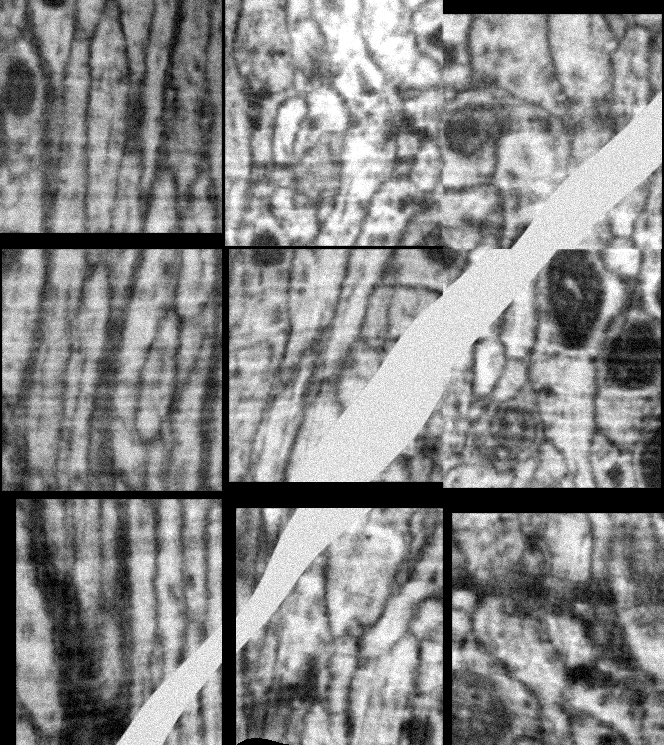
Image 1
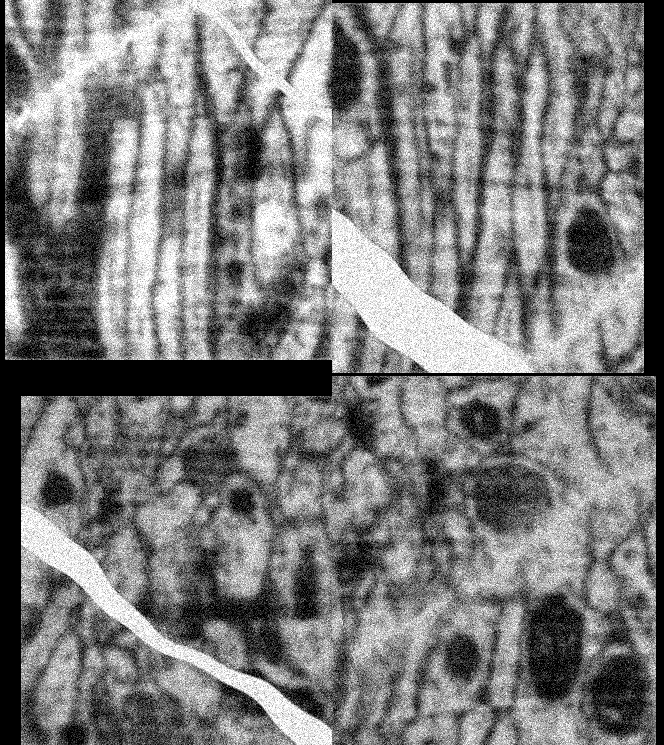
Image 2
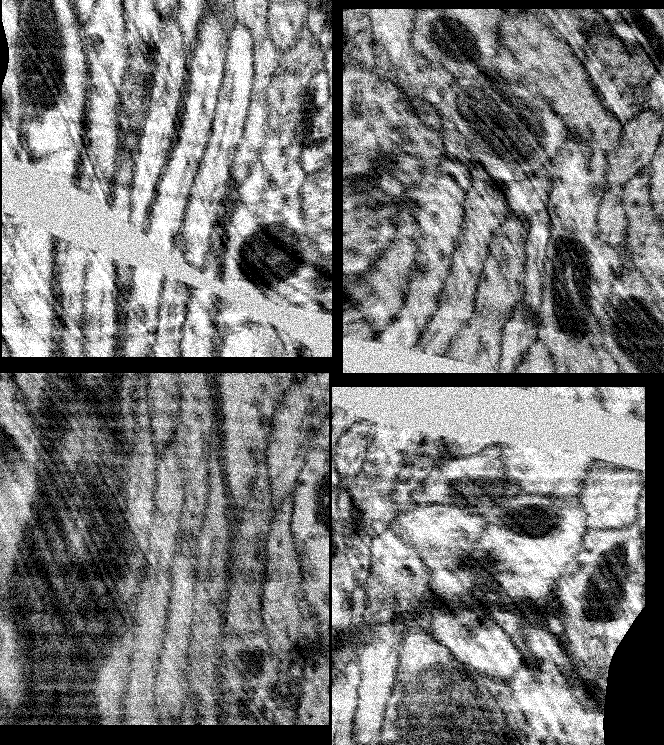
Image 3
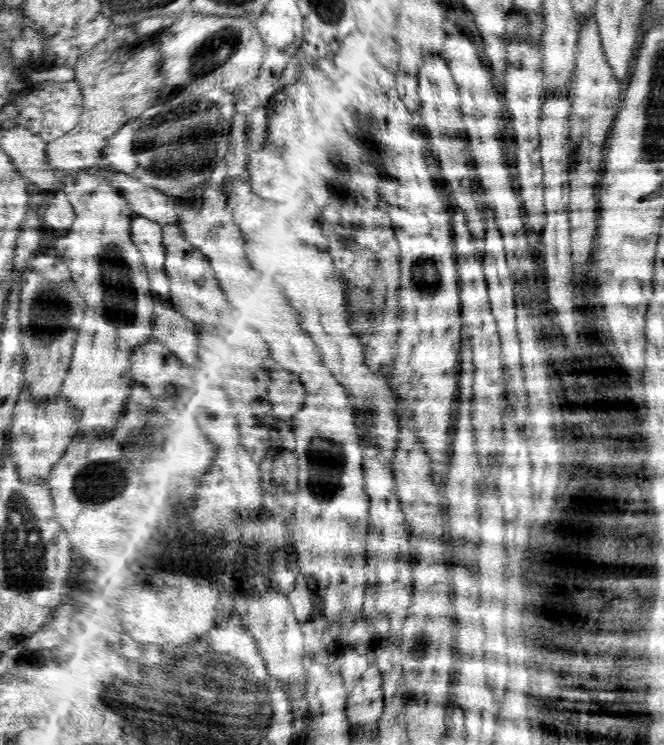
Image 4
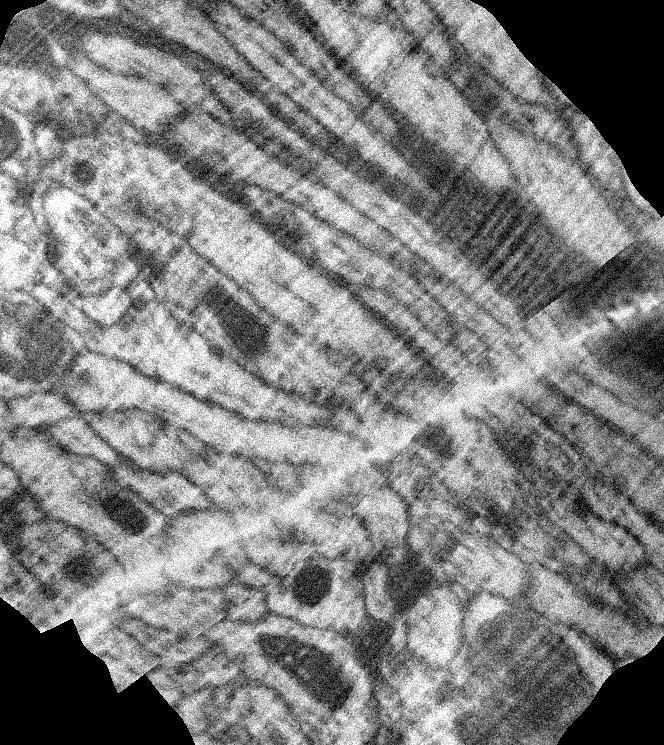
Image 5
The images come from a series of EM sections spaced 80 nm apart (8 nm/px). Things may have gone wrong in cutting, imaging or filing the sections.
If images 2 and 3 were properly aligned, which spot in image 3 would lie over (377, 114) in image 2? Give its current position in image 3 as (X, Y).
(74, 110)

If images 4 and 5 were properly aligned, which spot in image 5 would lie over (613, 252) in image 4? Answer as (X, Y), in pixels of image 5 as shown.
(427, 117)

